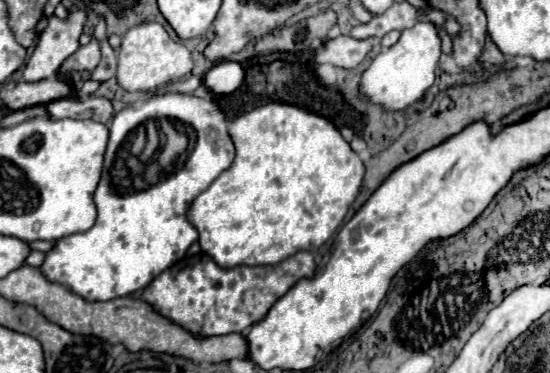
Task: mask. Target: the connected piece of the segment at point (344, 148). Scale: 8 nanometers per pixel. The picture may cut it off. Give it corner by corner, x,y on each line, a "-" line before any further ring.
268,103
268,105
262,105
262,107
256,107
240,117
236,117
230,127
228,127
228,133
232,135
232,141
236,143
236,159
232,163
232,167
228,171
224,171
204,193
200,193
192,207
190,207
190,213
188,213
188,219
194,223
194,227
200,231
200,247
202,251
206,251
220,267
224,269
230,269
230,267
238,267
238,265
276,265
280,261
284,261
286,257
298,253
298,251
310,251
310,245
312,247
322,247
332,235
334,231
340,227
340,223
344,221
350,205
354,203
358,191
360,191
360,185
362,185
362,179
364,179
364,173
366,173
366,167
362,163
362,159
358,157
358,153
350,147
350,143
340,135
338,127
328,121
326,117
322,115
316,115
312,111
306,111
302,107
296,107
296,105
288,105
288,103

